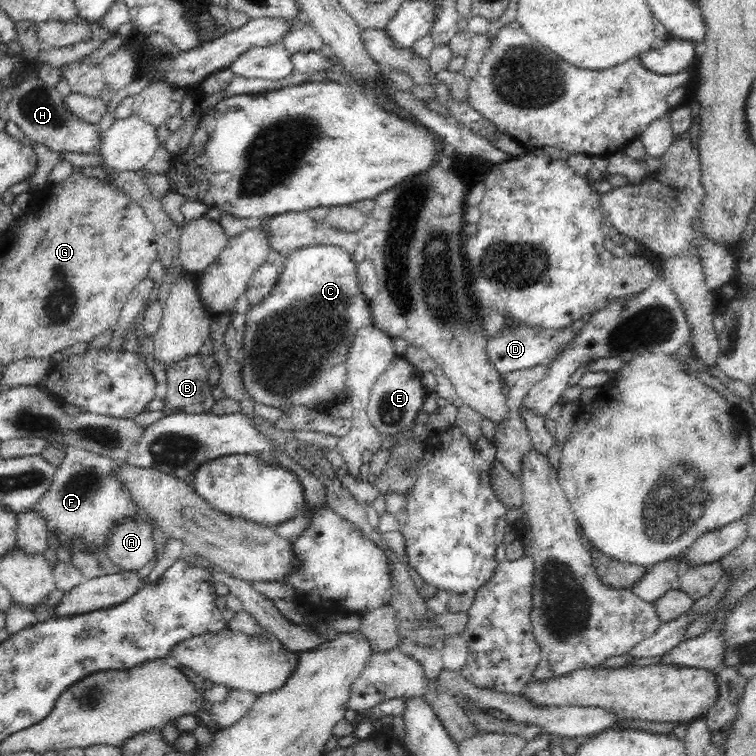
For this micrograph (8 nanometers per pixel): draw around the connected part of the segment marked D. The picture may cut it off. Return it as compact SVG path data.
M515 322L514 329L505 327L501 333L489 336L486 343L486 352L490 362L496 367L500 374L514 372L516 370L526 370L538 365L547 365L554 357L557 357L575 336L571 327L560 330L550 330L536 326L526 326L523 323Z

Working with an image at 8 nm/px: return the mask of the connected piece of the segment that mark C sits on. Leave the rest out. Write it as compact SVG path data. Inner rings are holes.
M311 245L310 247L294 250L290 254L287 254L282 270L270 294L260 304L252 306L247 315L241 347L244 353L244 361L241 362L241 369L246 392L252 400L260 404L266 404L266 406L275 406L276 408L280 408L280 410L288 410L290 404L293 404L293 406L303 407L304 409L314 409L316 406L321 406L321 408L326 408L327 412L327 409L330 406L334 406L334 403L338 403L340 400L344 400L349 396L346 356L348 356L348 350L352 346L354 334L360 328L364 328L364 326L372 323L373 319L369 302L360 290L360 283L358 283L357 264L350 258L349 253L333 245Z

